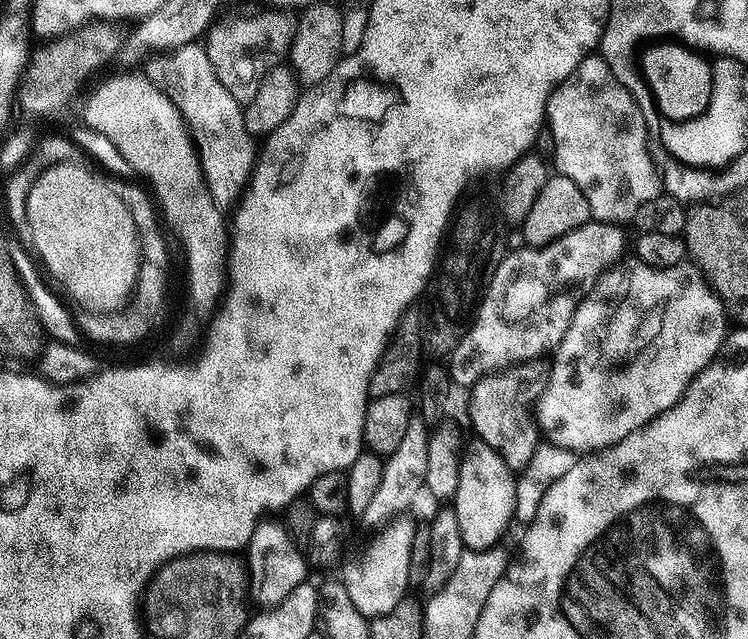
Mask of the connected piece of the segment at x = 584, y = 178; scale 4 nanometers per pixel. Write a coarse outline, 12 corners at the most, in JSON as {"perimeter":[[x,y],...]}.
{"perimeter":[[599,54],[548,99],[555,171],[592,219],[662,192],[646,112]]}

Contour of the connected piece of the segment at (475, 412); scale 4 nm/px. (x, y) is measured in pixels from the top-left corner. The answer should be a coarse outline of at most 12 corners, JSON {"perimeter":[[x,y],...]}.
{"perimeter":[[521,362],[472,385],[472,428],[523,470],[542,443],[516,408],[540,372]]}

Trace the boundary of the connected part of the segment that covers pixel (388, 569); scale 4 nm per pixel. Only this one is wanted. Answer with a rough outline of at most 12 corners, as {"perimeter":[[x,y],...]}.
{"perimeter":[[417,523],[381,527],[344,577],[364,616],[407,597]]}

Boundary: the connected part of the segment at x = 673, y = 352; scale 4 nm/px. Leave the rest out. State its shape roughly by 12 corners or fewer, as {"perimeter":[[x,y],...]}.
{"perimeter":[[652,268],[648,356],[608,384],[603,295],[581,300],[536,404],[543,439],[592,454],[674,406],[720,355],[724,301]]}

